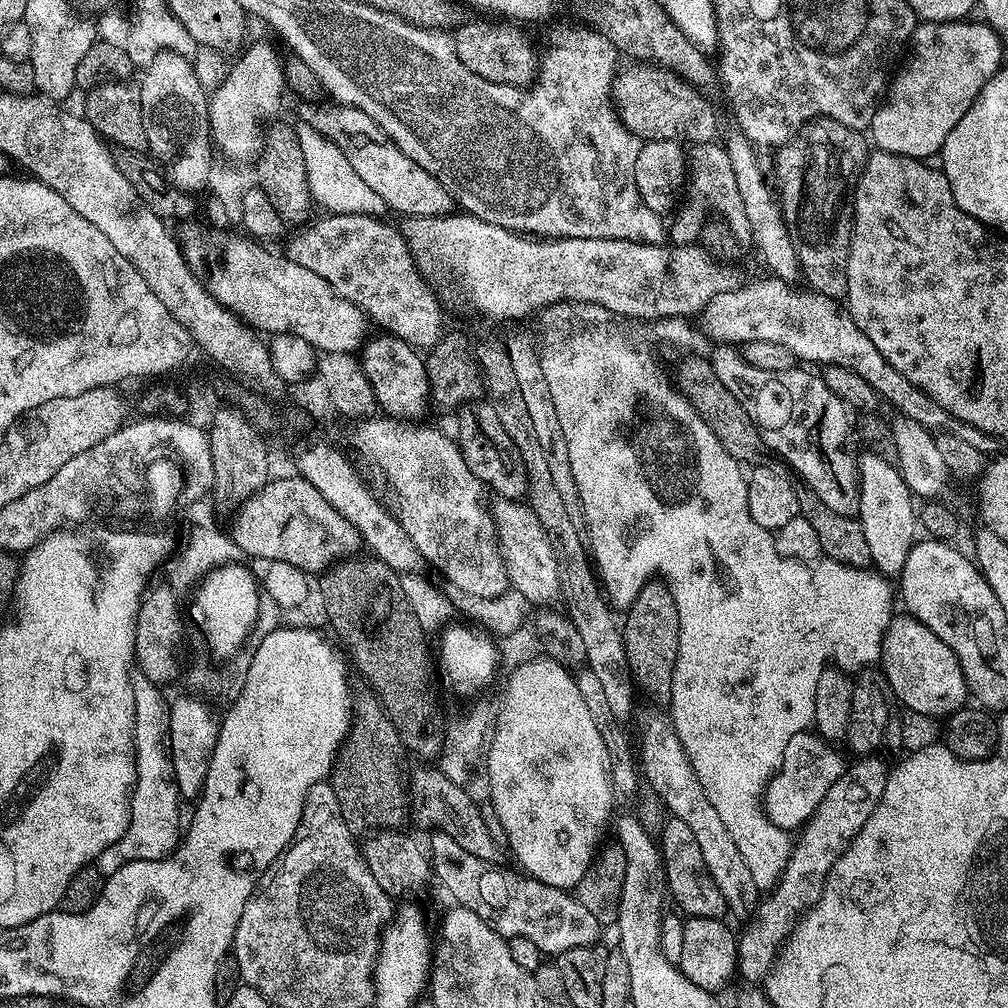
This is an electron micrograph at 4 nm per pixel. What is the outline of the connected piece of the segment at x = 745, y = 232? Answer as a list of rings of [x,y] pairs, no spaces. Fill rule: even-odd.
[[[716,142],[691,145],[690,155],[687,157],[687,171],[690,173],[690,179],[686,184],[688,201],[684,200],[671,217],[671,220],[673,219],[671,243],[673,245],[696,244],[699,241],[700,231],[704,228],[704,215],[708,211],[717,212],[728,223],[729,230],[738,239],[744,242],[751,241],[750,226],[746,220],[745,209],[738,194],[737,181],[734,178],[730,160],[727,158],[726,148]]]

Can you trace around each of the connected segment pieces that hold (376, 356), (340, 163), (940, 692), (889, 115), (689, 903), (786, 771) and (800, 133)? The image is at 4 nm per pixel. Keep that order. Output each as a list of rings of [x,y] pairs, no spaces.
[[[387,334],[379,335],[374,337],[369,344],[367,341],[358,356],[361,366],[364,367],[366,378],[374,390],[374,398],[376,399],[379,411],[385,417],[394,420],[415,421],[417,418],[423,417],[420,415],[423,414],[424,407],[429,407],[430,404],[430,397],[428,395],[428,372],[424,368],[425,357],[417,349],[411,348],[406,342],[402,342],[397,336]]]
[[[301,123],[300,129],[294,132],[294,139],[300,143],[302,158],[306,162],[306,178],[310,186],[310,194],[317,205],[325,209],[325,213],[333,216],[342,214],[354,214],[355,216],[374,216],[377,218],[385,215],[386,209],[382,198],[354,174],[354,166],[342,154],[338,146],[334,146],[324,137],[319,136],[309,124]]]
[[[897,615],[888,623],[882,642],[880,664],[891,695],[895,699],[897,696],[904,708],[918,714],[947,718],[969,703],[970,693],[960,657],[938,638],[936,632],[922,626],[910,615]]]
[[[972,18],[947,20],[946,22],[930,20],[917,23],[910,41],[912,57],[909,58],[908,65],[897,76],[895,73],[891,77],[890,87],[872,119],[870,140],[879,151],[927,161],[932,158],[928,156],[934,155],[935,152],[937,155],[943,149],[950,130],[958,126],[962,114],[970,110],[982,86],[986,86],[986,82],[990,82],[990,78],[994,78],[996,71],[1005,63],[1006,48],[1001,44],[999,34],[986,22],[979,23],[975,24]]]
[[[665,820],[665,824],[660,828],[660,836],[658,832],[658,843],[660,857],[664,860],[666,892],[671,903],[673,900],[685,917],[721,919],[725,915],[723,912],[730,908],[730,902],[722,894],[722,890],[718,890],[718,882],[714,882],[706,861],[702,858],[702,849],[694,838],[694,830],[688,829],[686,822],[681,820]]]
[[[808,730],[794,734],[786,742],[780,769],[768,781],[762,795],[762,807],[771,824],[785,830],[799,830],[812,817],[818,802],[826,798],[826,790],[834,786],[846,767],[846,760],[828,748],[831,747],[826,740]]]
[[[825,116],[808,120],[785,144],[775,149],[778,203],[797,252],[803,283],[820,296],[840,298],[848,290],[848,238],[835,236],[832,223],[840,216],[844,191],[864,168],[870,144],[863,131],[842,126]]]

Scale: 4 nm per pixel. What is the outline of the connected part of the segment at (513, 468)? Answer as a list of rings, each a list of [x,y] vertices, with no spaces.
[[[473,402],[459,409],[460,436],[458,443],[462,458],[466,458],[466,466],[470,466],[470,474],[478,478],[489,493],[497,492],[504,502],[520,502],[528,495],[528,475],[526,466],[522,466],[522,454],[518,454],[518,446],[506,434],[506,426],[502,426],[498,414],[494,414],[494,406],[487,402]]]

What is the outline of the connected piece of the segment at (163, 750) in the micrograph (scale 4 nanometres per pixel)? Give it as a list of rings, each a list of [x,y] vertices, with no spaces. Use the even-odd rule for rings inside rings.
[[[137,667],[131,669],[132,689],[134,690],[134,714],[136,715],[136,725],[134,726],[134,742],[136,743],[136,782],[132,786],[132,802],[128,806],[128,825],[118,838],[102,854],[96,857],[94,864],[99,868],[100,873],[106,878],[122,870],[130,862],[142,862],[143,860],[160,860],[164,856],[170,855],[176,845],[182,839],[182,824],[180,828],[180,804],[182,797],[176,788],[176,779],[172,769],[172,757],[168,750],[168,727],[170,726],[170,700],[164,697],[165,689],[159,684],[150,682],[146,674]]]

